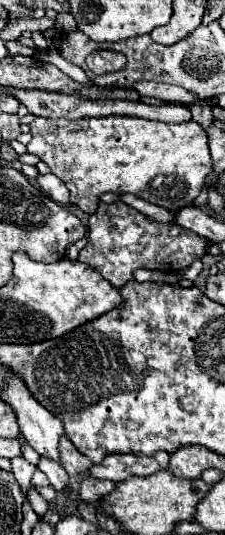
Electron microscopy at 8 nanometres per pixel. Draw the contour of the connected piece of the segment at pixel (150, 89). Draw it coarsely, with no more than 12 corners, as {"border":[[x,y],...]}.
{"border":[[137,81],[133,87],[143,97],[165,101],[197,101],[187,89]]}

